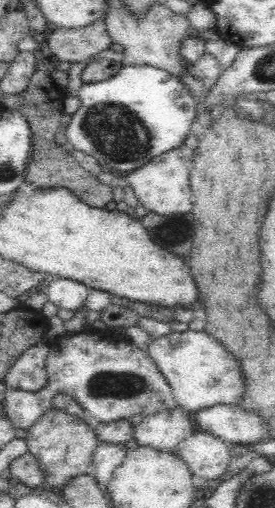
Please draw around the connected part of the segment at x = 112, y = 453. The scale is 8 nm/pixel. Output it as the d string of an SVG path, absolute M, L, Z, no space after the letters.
M100 443L95 449L92 464L95 468L94 479L105 490L111 480L115 469L124 461L126 452L125 443Z

